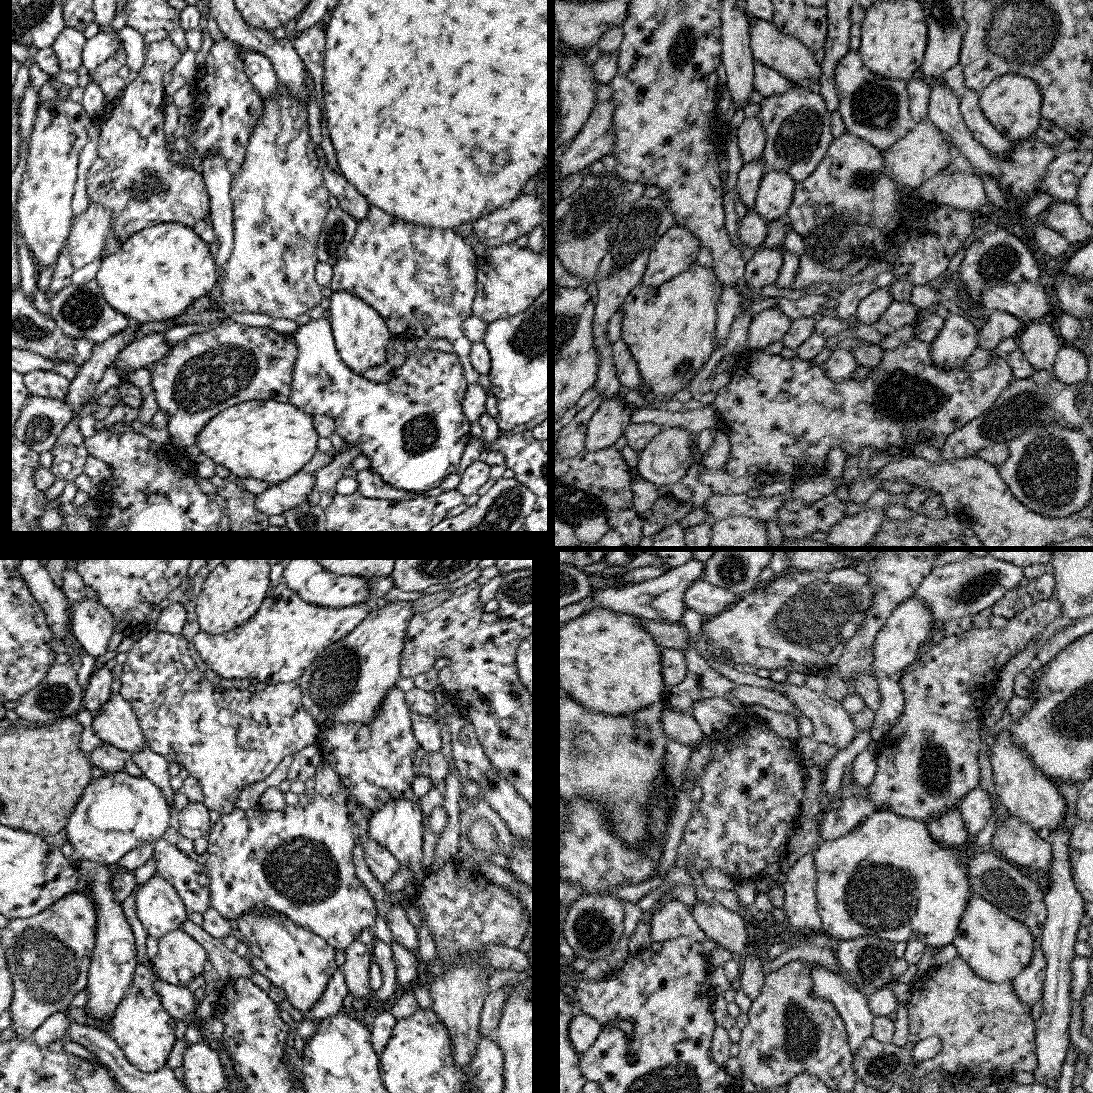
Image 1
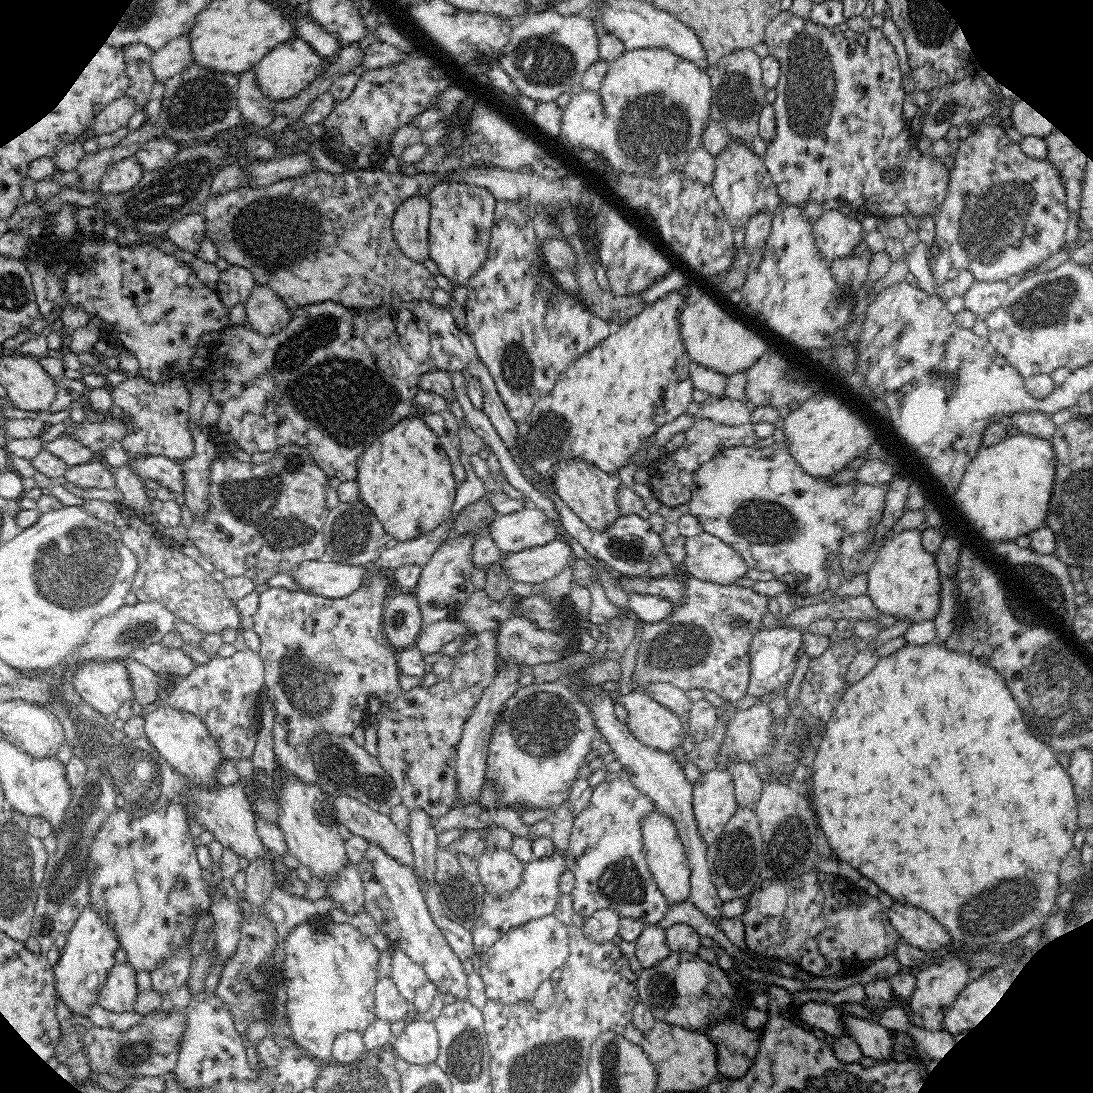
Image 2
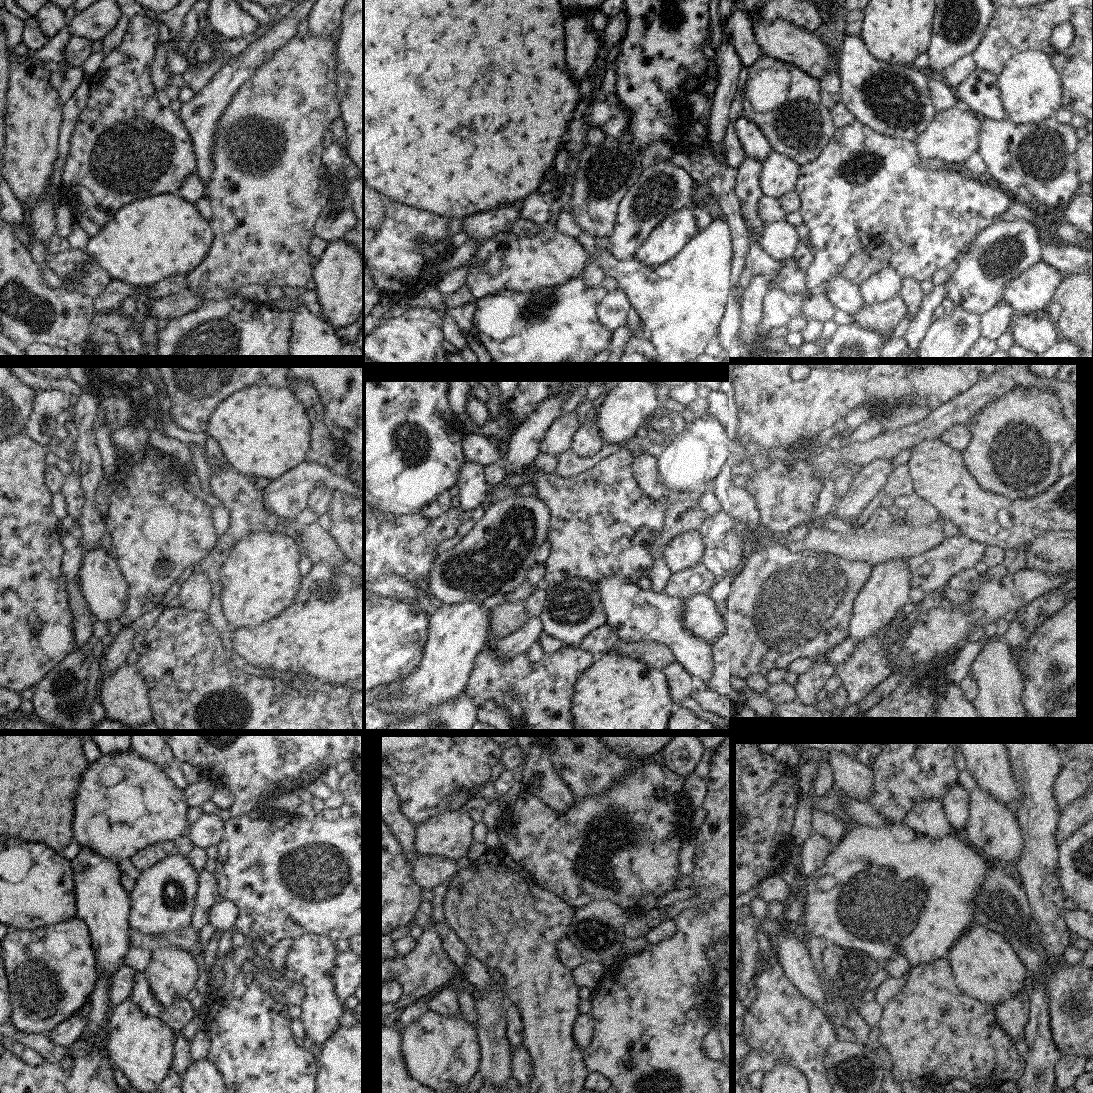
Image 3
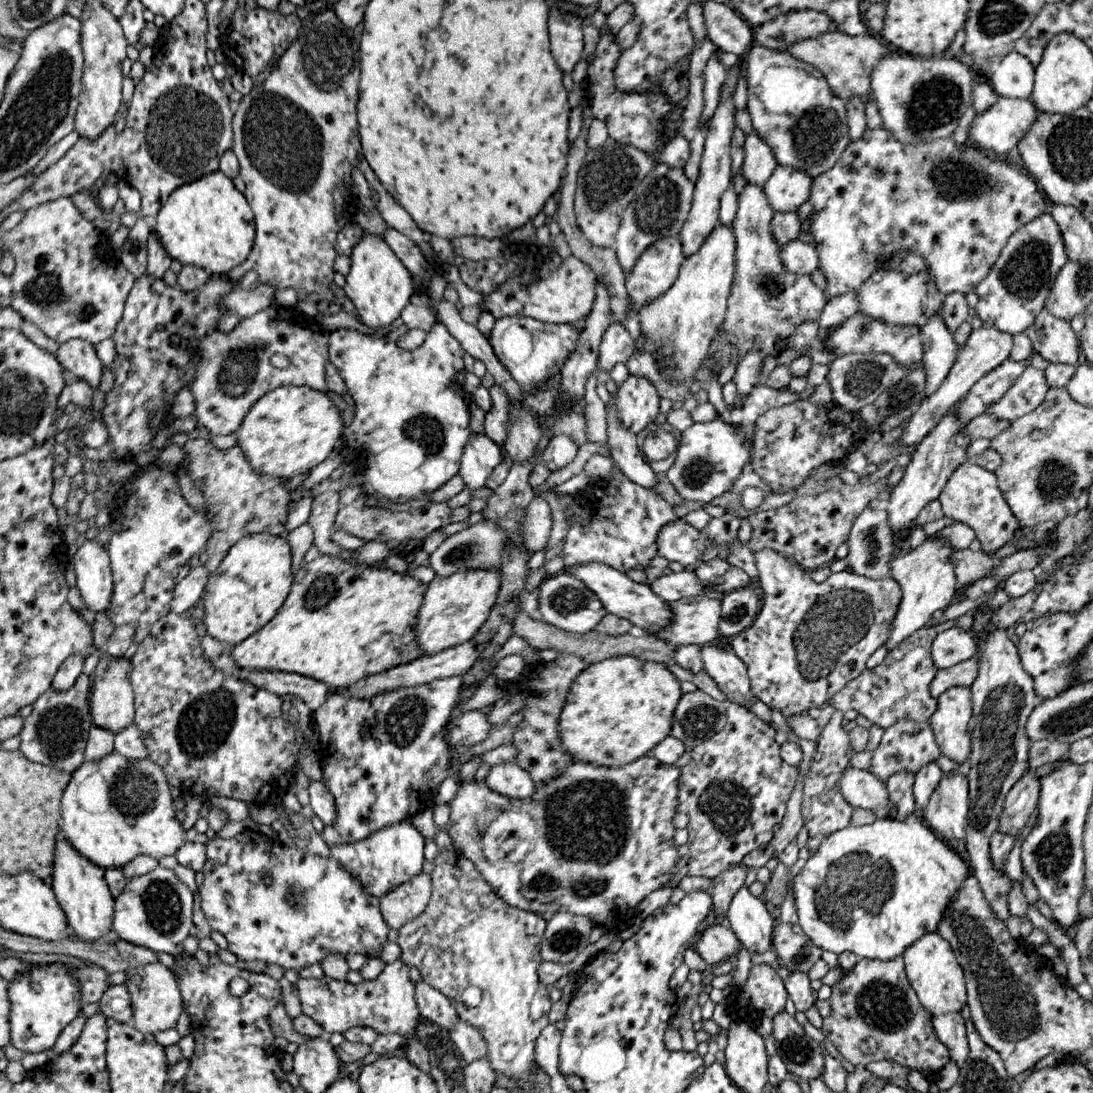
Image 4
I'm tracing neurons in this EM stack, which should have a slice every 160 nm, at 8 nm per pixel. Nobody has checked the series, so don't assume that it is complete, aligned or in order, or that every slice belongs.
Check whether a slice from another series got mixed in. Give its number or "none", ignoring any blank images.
none

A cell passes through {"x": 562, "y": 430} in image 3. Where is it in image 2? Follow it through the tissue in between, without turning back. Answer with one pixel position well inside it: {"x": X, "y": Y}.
{"x": 651, "y": 607}

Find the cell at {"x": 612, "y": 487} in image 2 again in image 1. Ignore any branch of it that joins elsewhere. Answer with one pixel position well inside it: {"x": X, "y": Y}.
{"x": 346, "y": 679}

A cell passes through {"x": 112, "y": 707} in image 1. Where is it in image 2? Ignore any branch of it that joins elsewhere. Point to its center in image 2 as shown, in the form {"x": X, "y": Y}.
{"x": 741, "y": 186}

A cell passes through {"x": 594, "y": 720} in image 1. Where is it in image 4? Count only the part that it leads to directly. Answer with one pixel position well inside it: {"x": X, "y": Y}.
{"x": 539, "y": 753}

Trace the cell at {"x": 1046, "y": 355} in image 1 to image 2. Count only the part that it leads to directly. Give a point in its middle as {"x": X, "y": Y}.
{"x": 418, "y": 1042}

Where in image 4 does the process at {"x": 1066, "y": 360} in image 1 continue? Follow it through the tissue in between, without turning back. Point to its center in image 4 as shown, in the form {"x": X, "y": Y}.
{"x": 1088, "y": 385}

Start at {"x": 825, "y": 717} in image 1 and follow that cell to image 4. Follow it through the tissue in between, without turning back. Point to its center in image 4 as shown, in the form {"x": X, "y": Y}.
{"x": 860, "y": 789}

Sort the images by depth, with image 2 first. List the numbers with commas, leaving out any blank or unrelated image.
2, 4, 3, 1

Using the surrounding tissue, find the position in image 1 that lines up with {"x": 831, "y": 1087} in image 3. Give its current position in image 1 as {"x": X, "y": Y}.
{"x": 847, "y": 1082}

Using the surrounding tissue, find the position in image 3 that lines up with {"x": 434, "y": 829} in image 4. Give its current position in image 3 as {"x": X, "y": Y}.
{"x": 476, "y": 813}

